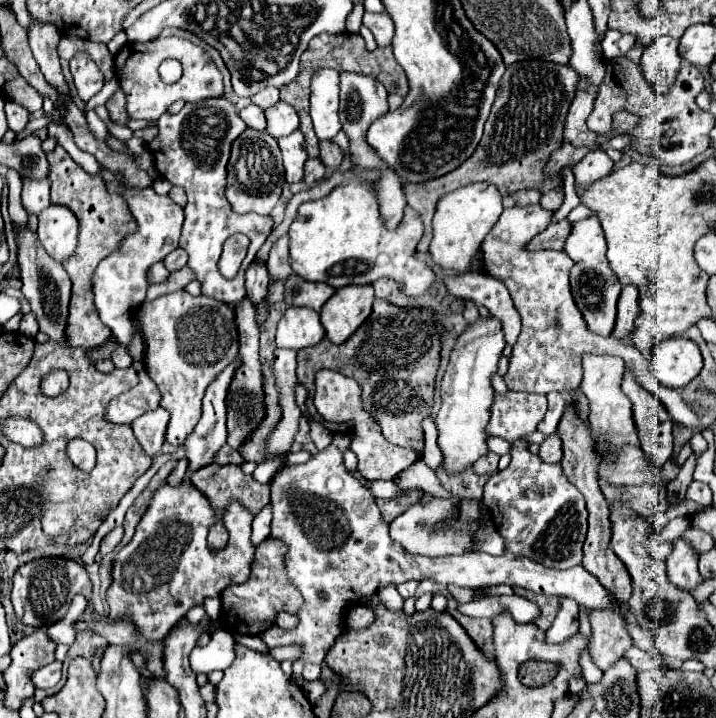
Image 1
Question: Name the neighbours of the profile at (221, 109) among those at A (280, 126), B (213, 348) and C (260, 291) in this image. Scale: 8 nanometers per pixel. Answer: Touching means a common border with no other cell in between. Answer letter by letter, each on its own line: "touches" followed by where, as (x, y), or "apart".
A: apart
B: touches (218, 299)
C: touches (245, 279)

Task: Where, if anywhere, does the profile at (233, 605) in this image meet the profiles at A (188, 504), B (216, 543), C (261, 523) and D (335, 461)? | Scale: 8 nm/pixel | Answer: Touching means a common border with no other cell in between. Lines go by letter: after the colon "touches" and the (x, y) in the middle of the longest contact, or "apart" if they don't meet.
A: touches (243, 581)
B: apart
C: touches (262, 541)
D: touches (286, 571)

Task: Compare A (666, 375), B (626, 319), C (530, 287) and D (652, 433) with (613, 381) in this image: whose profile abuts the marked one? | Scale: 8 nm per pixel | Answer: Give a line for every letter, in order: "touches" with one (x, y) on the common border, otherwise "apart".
A: apart
B: apart
C: touches (599, 354)
D: touches (631, 408)

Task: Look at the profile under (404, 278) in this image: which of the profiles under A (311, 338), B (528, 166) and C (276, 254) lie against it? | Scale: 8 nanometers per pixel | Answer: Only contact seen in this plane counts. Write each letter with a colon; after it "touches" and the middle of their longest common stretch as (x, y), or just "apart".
A: apart
B: touches (422, 223)
C: touches (289, 253)

